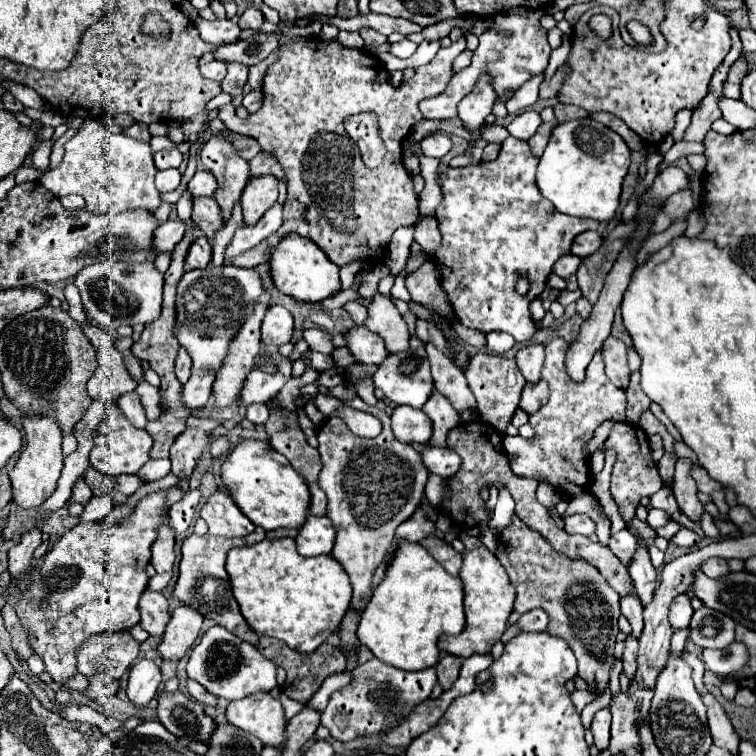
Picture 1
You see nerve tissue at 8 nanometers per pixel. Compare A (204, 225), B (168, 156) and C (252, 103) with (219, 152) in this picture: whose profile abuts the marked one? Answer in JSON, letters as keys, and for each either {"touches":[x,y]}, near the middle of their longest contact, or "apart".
{"A":{"touches":[219,207]},"B":"apart","C":"apart"}

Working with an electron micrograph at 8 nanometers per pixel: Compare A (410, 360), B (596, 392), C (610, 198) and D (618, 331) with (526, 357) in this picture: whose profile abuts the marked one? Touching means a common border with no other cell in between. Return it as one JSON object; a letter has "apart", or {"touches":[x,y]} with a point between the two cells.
{"A":"apart","B":{"touches":[543,362]},"C":"apart","D":"apart"}

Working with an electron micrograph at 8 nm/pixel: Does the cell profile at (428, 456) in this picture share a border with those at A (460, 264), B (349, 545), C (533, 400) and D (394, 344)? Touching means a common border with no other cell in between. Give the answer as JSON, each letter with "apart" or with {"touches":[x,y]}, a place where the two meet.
{"A":"apart","B":{"touches":[423,463]},"C":"apart","D":"apart"}

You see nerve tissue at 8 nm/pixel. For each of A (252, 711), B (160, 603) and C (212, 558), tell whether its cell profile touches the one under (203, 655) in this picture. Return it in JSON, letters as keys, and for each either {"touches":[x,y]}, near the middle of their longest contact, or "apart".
{"A":{"touches":[249,695]},"B":"apart","C":{"touches":[236,634]}}

